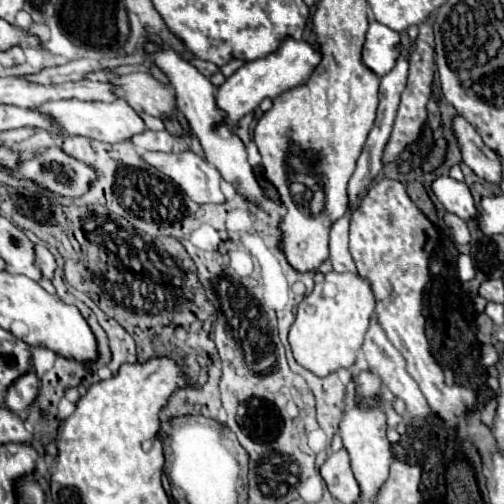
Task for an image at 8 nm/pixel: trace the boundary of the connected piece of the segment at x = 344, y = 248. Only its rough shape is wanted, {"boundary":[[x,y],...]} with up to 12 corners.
{"boundary":[[350,213],[330,231],[330,263],[338,273],[356,273],[348,251]]}

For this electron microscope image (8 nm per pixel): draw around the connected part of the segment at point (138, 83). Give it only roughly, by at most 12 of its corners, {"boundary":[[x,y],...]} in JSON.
{"boundary":[[148,73],[108,79],[134,111],[176,113],[168,87]]}

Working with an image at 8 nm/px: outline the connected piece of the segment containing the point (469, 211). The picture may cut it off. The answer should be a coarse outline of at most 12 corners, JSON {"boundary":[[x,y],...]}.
{"boundary":[[436,177],[432,191],[446,211],[470,221],[474,199],[464,181]]}

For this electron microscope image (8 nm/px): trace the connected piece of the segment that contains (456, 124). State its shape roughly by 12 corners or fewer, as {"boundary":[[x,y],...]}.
{"boundary":[[456,115],[452,131],[464,163],[480,179],[500,183],[500,159],[476,129]]}

